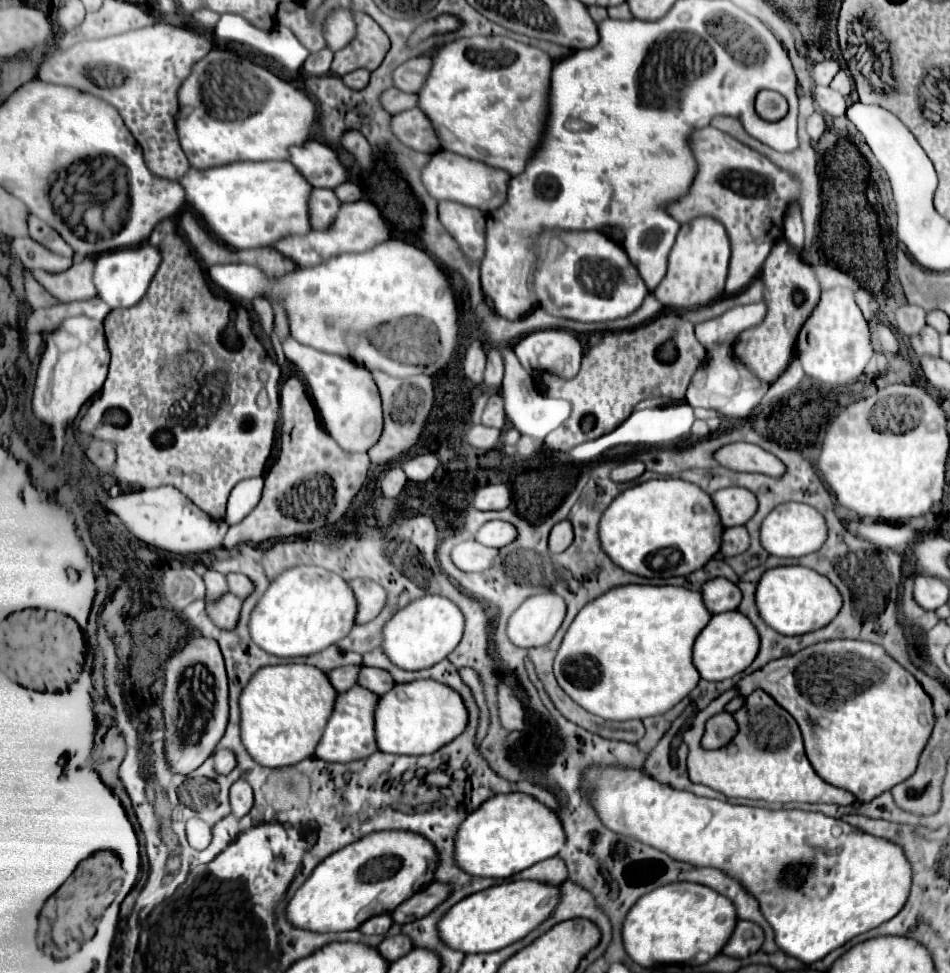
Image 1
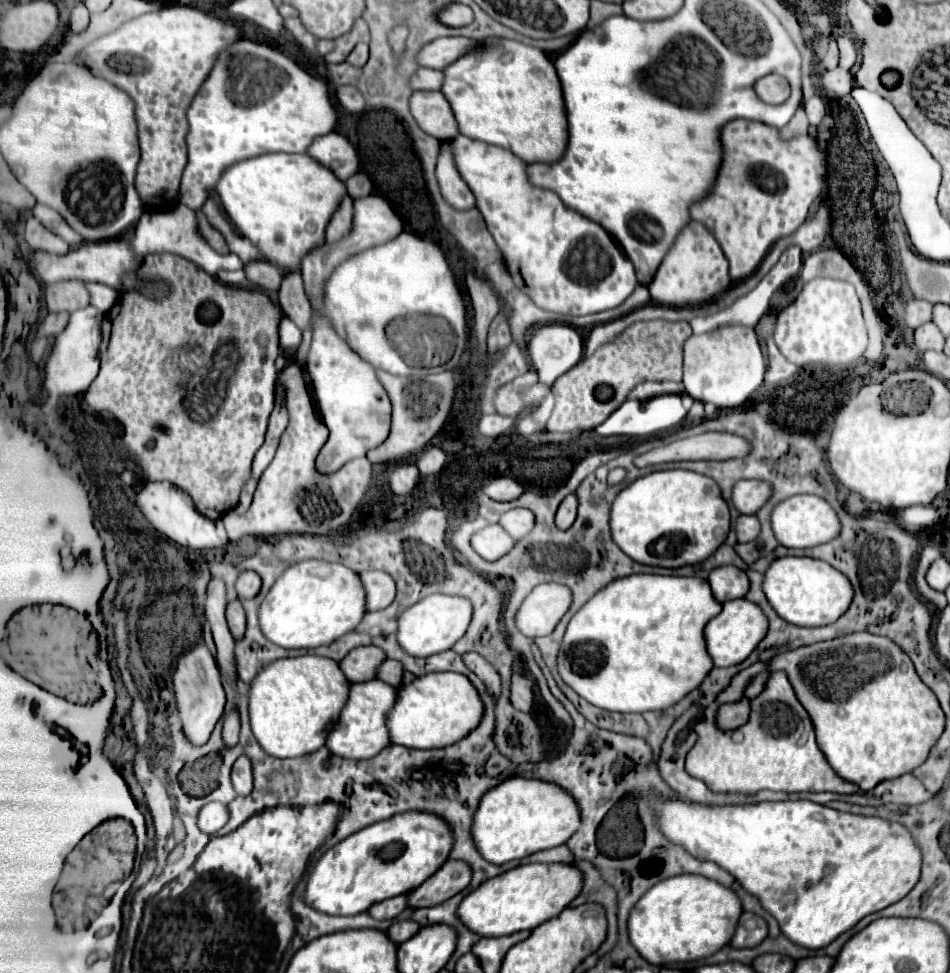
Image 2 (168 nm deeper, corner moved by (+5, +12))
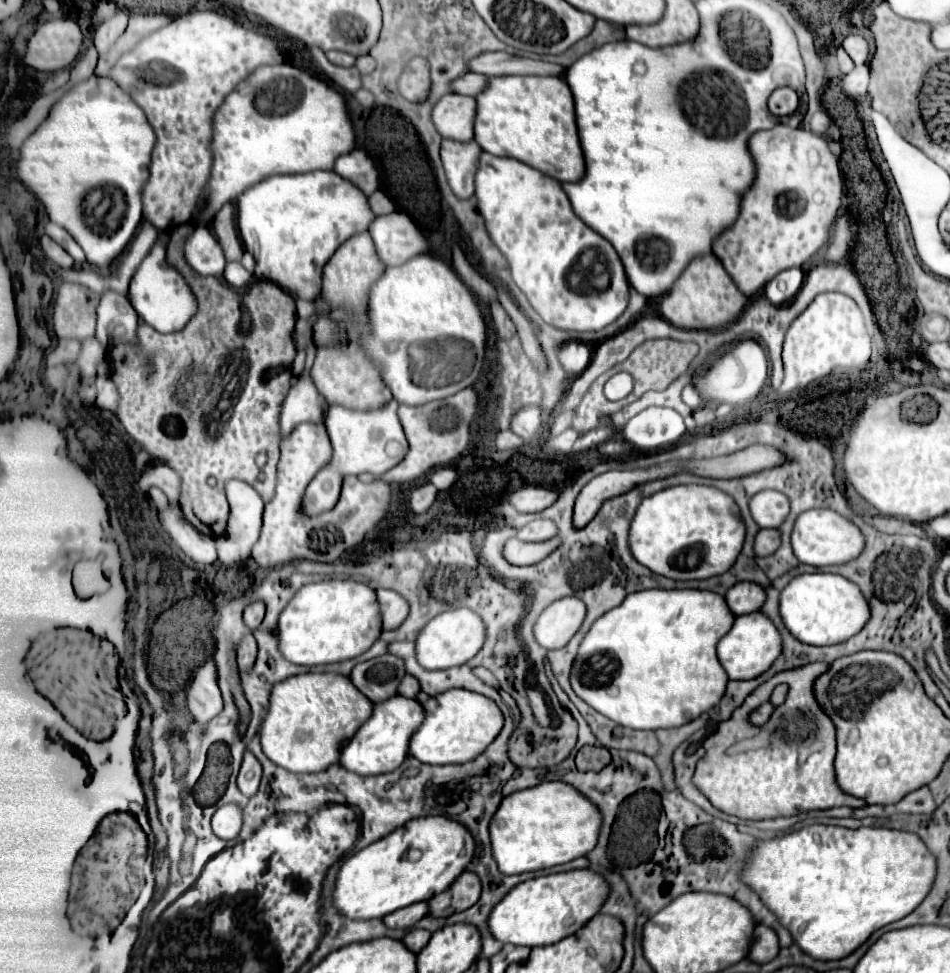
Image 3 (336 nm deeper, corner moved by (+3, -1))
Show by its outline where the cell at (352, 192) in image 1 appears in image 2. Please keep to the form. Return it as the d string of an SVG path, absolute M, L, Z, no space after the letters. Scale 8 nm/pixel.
M362 172L350 176L344 184L346 184L346 190L348 190L348 194L350 194L352 198L368 196L368 194L372 192L372 182L370 182L370 178L368 178L366 174L362 174Z

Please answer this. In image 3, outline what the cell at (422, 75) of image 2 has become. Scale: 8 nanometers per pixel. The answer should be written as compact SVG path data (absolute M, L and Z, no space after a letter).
M466 73L464 77L460 77L458 81L452 83L452 91L462 93L462 95L478 95L478 93L482 93L482 89L486 89L486 85L488 85L486 75Z

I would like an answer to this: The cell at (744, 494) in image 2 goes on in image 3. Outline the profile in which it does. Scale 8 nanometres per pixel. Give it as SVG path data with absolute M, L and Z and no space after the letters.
M760 491L750 501L750 513L760 527L780 527L790 513L790 501L784 493Z

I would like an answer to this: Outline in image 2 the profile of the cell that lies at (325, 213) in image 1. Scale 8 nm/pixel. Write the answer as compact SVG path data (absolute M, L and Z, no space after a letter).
M344 196L326 226L326 240L330 242L340 240L350 230L350 224L352 224L352 198Z

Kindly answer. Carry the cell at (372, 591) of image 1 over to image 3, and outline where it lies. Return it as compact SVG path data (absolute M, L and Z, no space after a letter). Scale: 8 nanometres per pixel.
M376 589L378 593L378 603L380 603L380 609L382 609L382 623L384 623L384 629L386 631L392 631L392 629L398 629L404 619L408 617L408 601L396 593L396 591L390 591L390 589Z

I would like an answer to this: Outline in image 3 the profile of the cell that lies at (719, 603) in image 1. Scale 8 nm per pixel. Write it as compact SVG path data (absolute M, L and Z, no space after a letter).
M744 581L744 583L734 585L726 593L726 601L728 601L728 607L734 615L746 615L746 613L760 611L760 607L766 601L766 591L758 583Z

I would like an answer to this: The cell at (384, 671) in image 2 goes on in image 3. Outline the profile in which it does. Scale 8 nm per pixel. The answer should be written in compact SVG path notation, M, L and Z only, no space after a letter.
M406 675L398 687L398 693L404 695L404 697L410 697L410 699L416 699L416 695L420 693L420 683L416 677L412 675Z

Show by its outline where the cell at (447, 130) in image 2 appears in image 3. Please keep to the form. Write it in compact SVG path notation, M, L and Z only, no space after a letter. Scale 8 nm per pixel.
M450 93L436 103L432 111L432 121L442 137L470 141L474 137L474 113L476 113L474 97Z

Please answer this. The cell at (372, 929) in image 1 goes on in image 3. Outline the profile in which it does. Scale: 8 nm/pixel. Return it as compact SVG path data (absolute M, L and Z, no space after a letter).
M422 901L422 903L414 903L414 905L408 905L406 909L398 909L398 911L390 913L388 917L384 917L384 923L386 923L388 927L394 927L394 929L410 929L410 927L414 927L426 913L428 913L428 903Z

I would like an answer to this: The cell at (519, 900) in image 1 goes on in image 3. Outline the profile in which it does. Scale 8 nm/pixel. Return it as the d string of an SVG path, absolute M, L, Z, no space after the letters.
M574 869L566 873L536 877L516 885L494 907L488 925L492 935L502 943L526 947L552 945L582 929L582 925L586 925L602 909L606 893L610 893L610 885L606 885L606 879L592 869Z

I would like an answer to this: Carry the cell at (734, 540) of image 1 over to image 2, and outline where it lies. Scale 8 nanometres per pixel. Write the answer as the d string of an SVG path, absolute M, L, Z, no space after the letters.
M738 516L736 518L736 538L738 542L750 542L758 536L760 522L756 516Z

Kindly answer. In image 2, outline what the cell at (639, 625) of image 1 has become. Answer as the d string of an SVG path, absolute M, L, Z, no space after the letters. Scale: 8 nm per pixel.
M632 574L612 580L584 604L568 622L560 652L558 674L562 680L590 704L610 712L646 712L666 710L698 688L712 670L712 660L704 648L704 624L720 612L722 604L714 600L706 580L694 576L652 576Z

